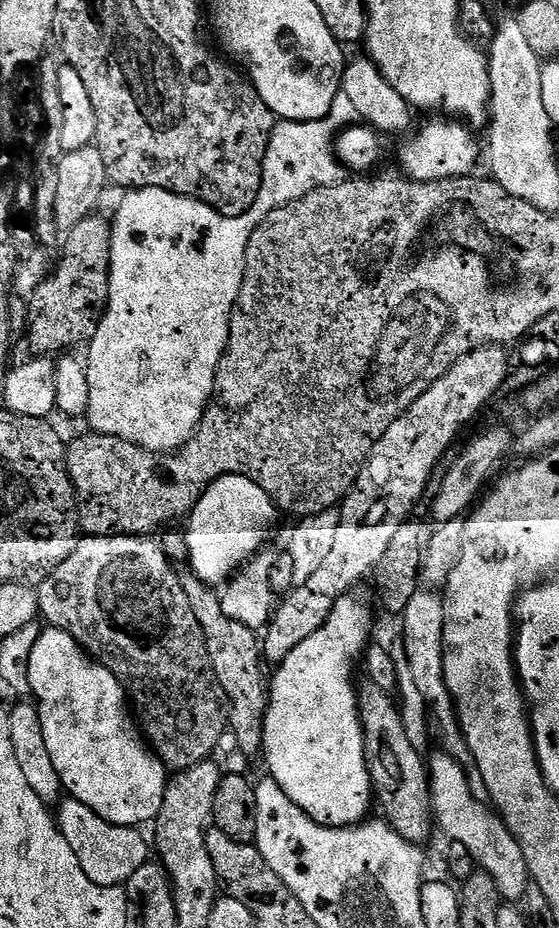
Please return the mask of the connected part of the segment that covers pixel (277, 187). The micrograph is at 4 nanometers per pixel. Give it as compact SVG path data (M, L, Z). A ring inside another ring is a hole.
M342 90L334 98L330 114L321 118L321 120L286 120L277 123L266 150L260 193L254 202L254 206L250 206L250 210L246 210L240 216L225 216L215 212L214 209L202 202L192 200L188 196L179 196L173 192L167 192L161 188L137 188L125 191L121 195L124 197L121 198L120 205L116 208L116 217L111 217L110 220L112 245L110 246L110 274L108 275L108 307L104 309L104 316L100 319L98 330L86 348L86 351L88 351L86 367L88 370L88 385L90 386L90 402L88 403L86 421L88 420L89 426L92 427L89 429L93 433L122 438L126 442L136 444L139 448L147 448L148 451L157 454L175 453L188 443L188 440L196 433L196 428L204 416L204 409L208 407L208 402L212 399L212 394L216 390L216 371L228 345L230 318L238 294L242 290L244 259L254 230L260 227L260 223L274 209L281 208L283 204L289 204L306 194L310 194L315 188L329 188L330 185L341 179L342 165L336 158L334 141L339 133L343 132L345 128L355 125L357 120L354 105L350 102L350 98L346 98L346 94Z

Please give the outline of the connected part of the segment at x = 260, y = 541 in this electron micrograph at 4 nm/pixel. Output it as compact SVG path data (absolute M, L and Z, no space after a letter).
M223 476L200 495L186 523L187 563L203 584L220 586L232 579L257 552L265 547L264 539L278 517L275 502L250 478Z

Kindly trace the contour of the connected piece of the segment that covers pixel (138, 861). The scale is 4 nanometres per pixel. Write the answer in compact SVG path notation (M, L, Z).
M71 798L61 799L58 811L55 813L54 819L60 829L60 833L64 835L66 842L70 842L70 850L74 850L74 854L78 858L86 878L90 878L90 882L94 882L103 888L118 888L127 885L128 879L134 874L134 870L138 870L138 866L149 863L148 848L150 852L150 844L149 841L148 844L144 841L144 836L140 833L143 831L139 827L112 824L109 820L103 820L94 810L90 810L90 806L86 806L81 800Z

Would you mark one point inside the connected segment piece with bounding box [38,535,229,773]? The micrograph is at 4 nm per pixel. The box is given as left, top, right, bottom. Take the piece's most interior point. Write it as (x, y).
(118, 596)

